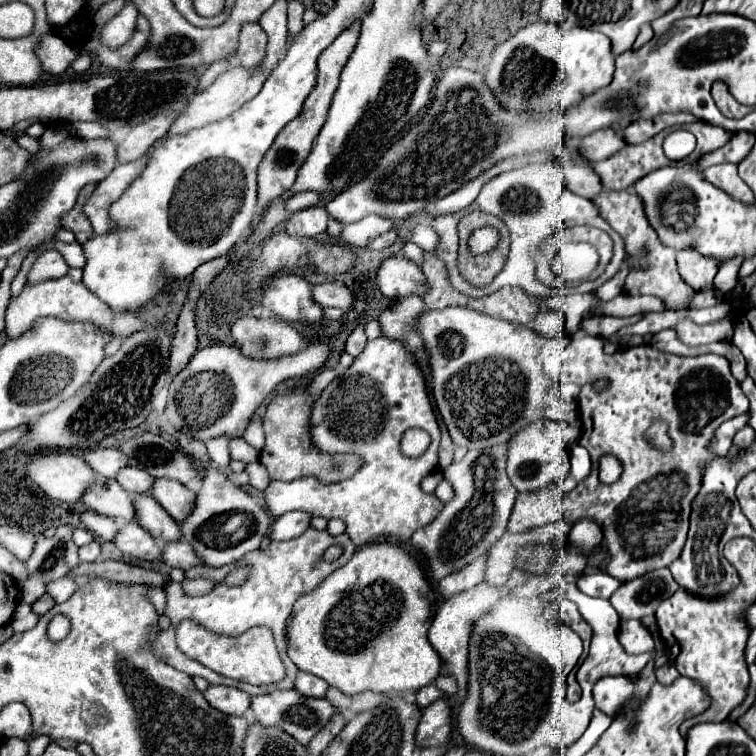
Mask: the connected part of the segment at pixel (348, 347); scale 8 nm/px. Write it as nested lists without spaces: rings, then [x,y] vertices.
[[[357,326],[357,328],[353,330],[353,334],[349,336],[347,344],[345,344],[345,352],[351,354],[353,358],[357,358],[357,356],[363,352],[365,344],[367,344],[367,336],[365,336],[365,332],[363,332],[363,326]]]

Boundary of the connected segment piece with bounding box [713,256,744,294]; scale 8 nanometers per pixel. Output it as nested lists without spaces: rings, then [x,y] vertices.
[[[740,256],[726,260],[714,278],[713,288],[724,294],[732,290],[733,286],[739,281],[738,269],[743,260],[744,258]]]

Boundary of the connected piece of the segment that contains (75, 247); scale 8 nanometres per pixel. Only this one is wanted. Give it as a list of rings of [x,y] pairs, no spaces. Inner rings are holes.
[[[51,242],[51,248],[59,250],[59,252],[63,254],[63,258],[67,260],[69,266],[73,266],[73,268],[83,268],[85,258],[83,258],[83,248],[81,248],[79,242],[73,242],[73,244],[63,244],[63,242],[55,242],[55,244],[53,244],[53,242]]]

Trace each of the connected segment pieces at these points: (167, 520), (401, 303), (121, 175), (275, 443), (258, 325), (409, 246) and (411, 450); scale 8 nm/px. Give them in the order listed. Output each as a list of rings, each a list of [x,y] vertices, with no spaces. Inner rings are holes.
[[[139,494],[135,498],[135,520],[149,532],[153,534],[155,540],[159,542],[177,542],[181,540],[181,530],[179,524],[163,510],[163,506],[159,506],[159,502],[155,502],[155,498],[147,496],[147,494]]]
[[[409,296],[393,302],[385,312],[381,312],[379,322],[383,328],[383,336],[393,340],[403,340],[407,348],[415,352],[415,356],[423,356],[423,338],[417,332],[419,314],[427,310],[423,298]]]
[[[147,154],[143,158],[137,158],[135,162],[117,166],[105,180],[97,184],[97,190],[85,204],[85,214],[91,220],[95,234],[105,234],[107,230],[113,230],[109,208],[127,190],[127,186],[131,186],[131,182],[139,178],[145,166],[147,166]]]
[[[303,380],[295,388],[285,390],[283,394],[277,394],[265,412],[265,448],[259,454],[259,462],[267,468],[271,480],[297,480],[303,476],[319,476],[323,472],[329,472],[329,482],[339,482],[351,478],[363,464],[363,458],[355,454],[327,454],[321,452],[313,442],[311,442],[311,432],[309,432],[309,418],[311,418],[311,408],[313,408],[313,398],[307,390],[309,382]]]
[[[243,316],[231,324],[231,336],[249,358],[281,358],[303,350],[303,336],[275,316]]]
[[[407,242],[407,244],[403,246],[401,254],[403,254],[407,260],[411,260],[411,262],[415,262],[415,264],[419,264],[419,266],[421,266],[421,262],[423,262],[423,250],[421,250],[419,246],[415,246],[413,242]]]
[[[411,428],[403,434],[401,450],[403,450],[405,456],[419,456],[427,450],[427,446],[429,446],[429,434],[425,430]]]

